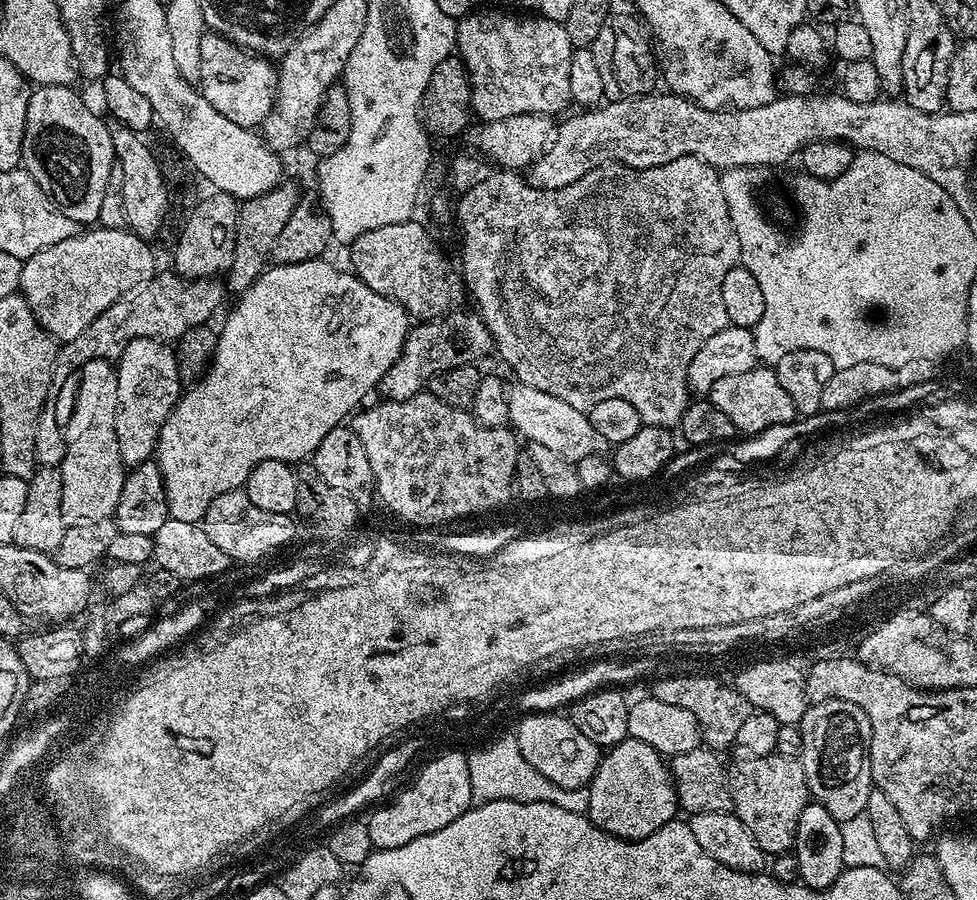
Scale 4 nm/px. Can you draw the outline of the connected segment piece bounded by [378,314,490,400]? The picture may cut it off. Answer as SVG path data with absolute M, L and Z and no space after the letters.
M479 315L460 316L451 324L451 319L430 320L417 323L409 327L408 337L390 370L380 379L378 385L379 395L385 400L405 400L411 396L416 396L419 392L425 391L430 382L430 378L439 372L445 372L456 367L458 357L456 357L456 340L464 348L473 348L476 352L484 352L490 345L490 337L487 328L484 327Z

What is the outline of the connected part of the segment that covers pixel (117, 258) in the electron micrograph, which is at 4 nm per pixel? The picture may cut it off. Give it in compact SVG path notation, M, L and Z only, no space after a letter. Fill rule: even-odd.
M127 227L101 228L79 234L38 250L24 261L19 295L30 306L41 328L57 341L73 340L89 328L118 298L157 275L156 256L147 239Z

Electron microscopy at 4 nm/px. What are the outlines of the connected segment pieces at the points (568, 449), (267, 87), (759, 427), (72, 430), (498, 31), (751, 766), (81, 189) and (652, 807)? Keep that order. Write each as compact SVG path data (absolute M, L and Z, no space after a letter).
M519 382L513 385L508 388L508 424L523 439L525 436L532 444L546 446L546 450L554 450L554 454L569 462L599 453L605 447L598 430L590 426L587 412L562 402L562 398L554 398L554 394L546 394L546 390L534 390L534 386Z
M206 34L202 38L202 62L198 91L218 110L226 114L230 122L249 130L263 125L272 107L276 90L277 69L267 59L249 54L232 44L225 36Z
M757 366L742 374L726 374L714 382L706 396L730 417L740 434L759 434L768 427L791 424L798 416L794 402L790 402L790 394L782 390L782 382L778 382L775 371L768 366Z
M91 360L80 367L78 379L76 405L63 429L64 457L58 465L62 478L62 514L68 522L104 522L118 506L126 475L116 433L116 364L112 360Z
M484 11L469 12L454 28L454 48L468 73L471 111L481 121L520 114L555 117L572 100L574 49L563 23L539 14Z
M763 756L753 760L740 760L737 768L730 772L732 811L744 823L746 830L754 834L765 854L793 851L798 830L798 818L810 802L806 774L797 758L785 756Z
M42 84L31 89L20 159L24 171L31 174L34 182L38 182L55 211L66 214L66 218L70 218L77 226L92 226L98 221L98 209L106 195L106 182L110 182L110 170L116 162L116 155L107 123L103 119L100 121L88 109L87 102L76 90L66 84Z
M631 738L615 744L601 755L600 765L594 774L591 784L587 785L590 794L590 806L587 817L594 826L598 826L603 832L616 836L620 840L641 840L654 830L666 826L678 816L678 801L676 798L676 786L672 782L669 765L665 757L655 752L646 742L638 742Z

